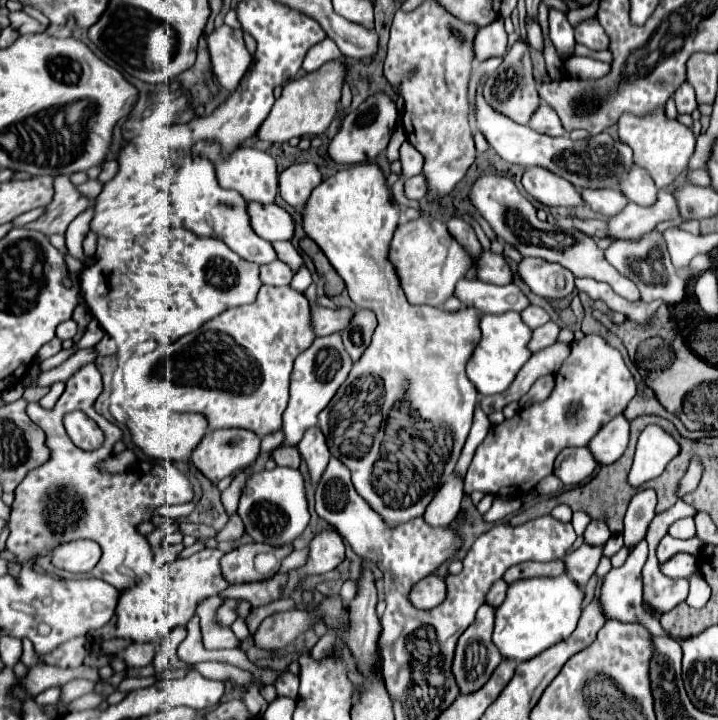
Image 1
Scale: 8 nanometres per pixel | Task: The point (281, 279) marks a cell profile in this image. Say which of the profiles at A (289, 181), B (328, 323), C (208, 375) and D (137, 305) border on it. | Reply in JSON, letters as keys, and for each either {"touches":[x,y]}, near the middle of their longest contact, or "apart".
{"A":"apart","B":"apart","C":{"touches":[274,285]},"D":{"touches":[259,275]}}

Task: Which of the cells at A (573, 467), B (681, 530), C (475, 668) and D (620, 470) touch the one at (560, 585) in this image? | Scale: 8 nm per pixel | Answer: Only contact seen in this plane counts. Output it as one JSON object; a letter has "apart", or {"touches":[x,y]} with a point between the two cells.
{"A":"apart","B":"apart","C":{"touches":[491,635]},"D":"apart"}

